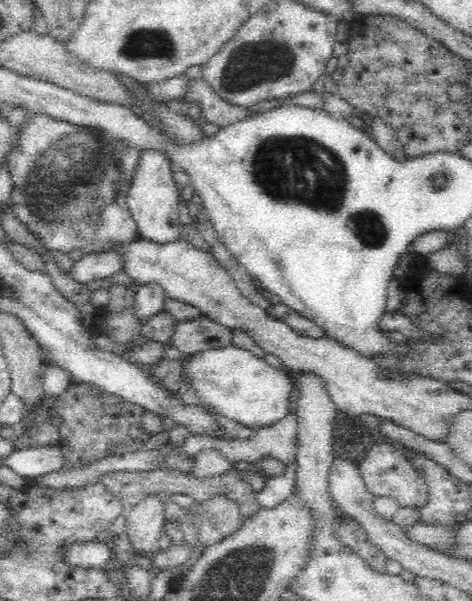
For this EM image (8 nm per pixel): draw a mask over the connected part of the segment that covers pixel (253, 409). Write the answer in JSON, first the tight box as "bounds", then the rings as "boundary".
{"bounds":[184,343,294,427],"boundary":[[[232,343],[185,356],[184,369],[192,379],[200,401],[217,413],[249,427],[261,427],[283,419],[293,410],[294,378],[287,367],[275,367],[267,359]]]}

